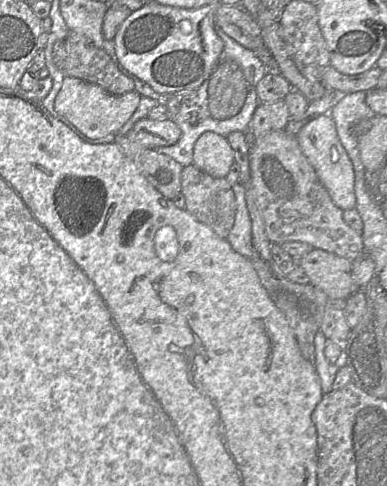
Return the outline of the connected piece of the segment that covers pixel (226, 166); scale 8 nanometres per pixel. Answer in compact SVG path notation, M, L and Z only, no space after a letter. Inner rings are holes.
M207 131L196 140L193 165L201 171L216 178L225 178L233 162L234 152L225 137Z

